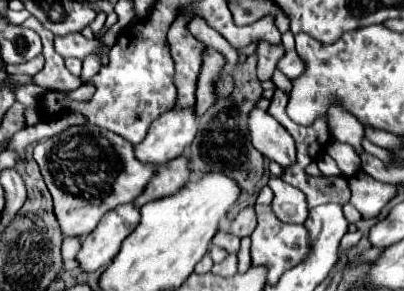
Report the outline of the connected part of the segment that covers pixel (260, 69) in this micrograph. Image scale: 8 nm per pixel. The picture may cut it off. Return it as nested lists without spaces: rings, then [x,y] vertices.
[[[259,42],[257,44],[257,54],[259,54],[259,64],[257,64],[257,76],[259,80],[269,80],[275,70],[277,70],[277,62],[283,58],[285,50],[283,46],[273,46],[273,44],[267,44],[267,42]]]

